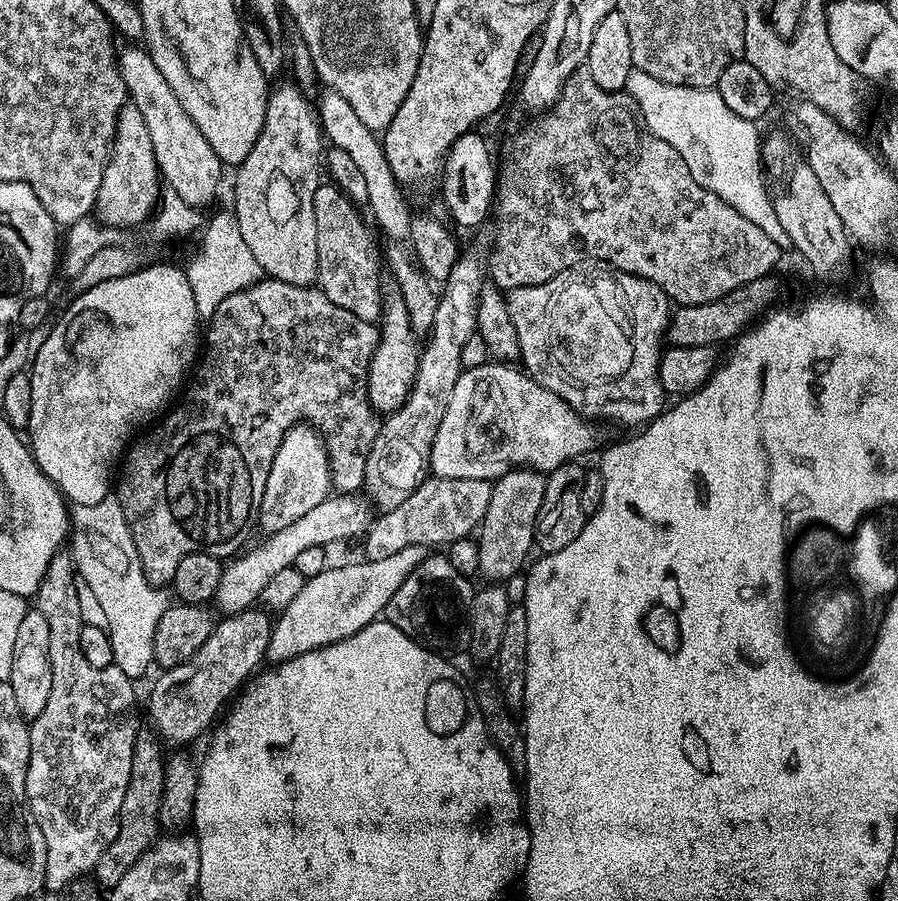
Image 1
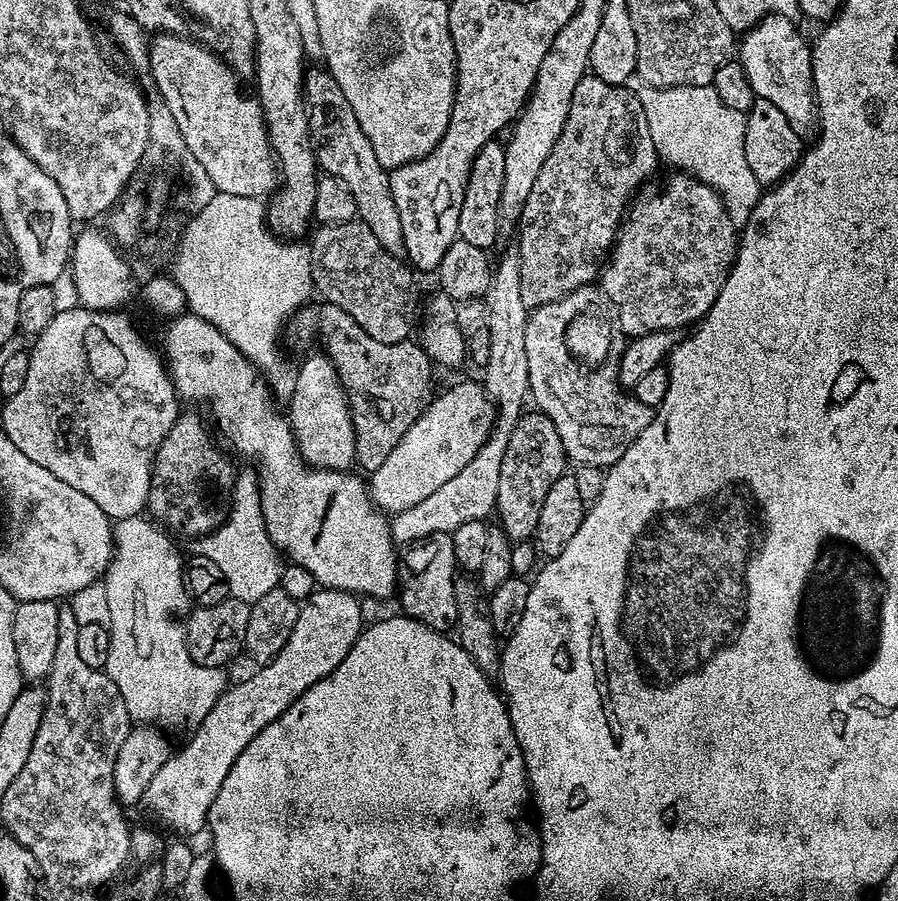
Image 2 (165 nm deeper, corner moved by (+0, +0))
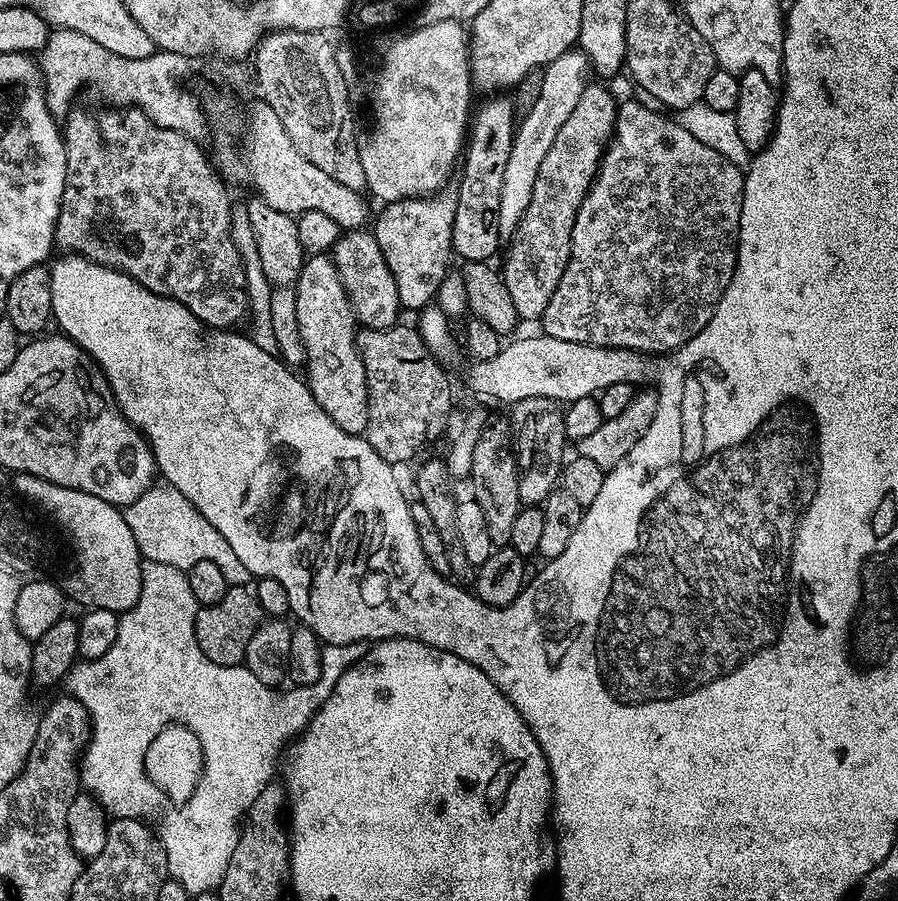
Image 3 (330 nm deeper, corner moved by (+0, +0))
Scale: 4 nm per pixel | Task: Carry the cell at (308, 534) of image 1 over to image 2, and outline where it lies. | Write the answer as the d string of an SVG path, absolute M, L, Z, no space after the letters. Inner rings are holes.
M479 383L456 384L439 396L440 393L412 423L410 430L402 434L402 442L390 450L386 462L370 473L372 503L385 514L410 510L410 506L434 494L442 482L454 478L470 462L492 430L496 409Z

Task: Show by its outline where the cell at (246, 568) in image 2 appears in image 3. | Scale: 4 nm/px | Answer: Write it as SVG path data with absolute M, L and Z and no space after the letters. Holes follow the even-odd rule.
M160 482L148 488L142 498L136 498L126 505L122 513L145 561L162 562L164 566L185 570L198 562L214 562L214 566L222 570L229 586L244 586L249 583L247 580L250 580L250 573L246 566L242 566L238 554L234 554L230 542L226 542L226 538L171 484Z

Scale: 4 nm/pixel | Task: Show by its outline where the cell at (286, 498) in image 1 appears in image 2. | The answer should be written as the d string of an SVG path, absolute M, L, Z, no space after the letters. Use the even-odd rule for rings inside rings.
M308 356L296 369L297 385L293 400L286 407L286 419L292 425L296 451L305 464L314 468L329 468L335 472L351 469L356 464L356 435L344 387L328 357Z

